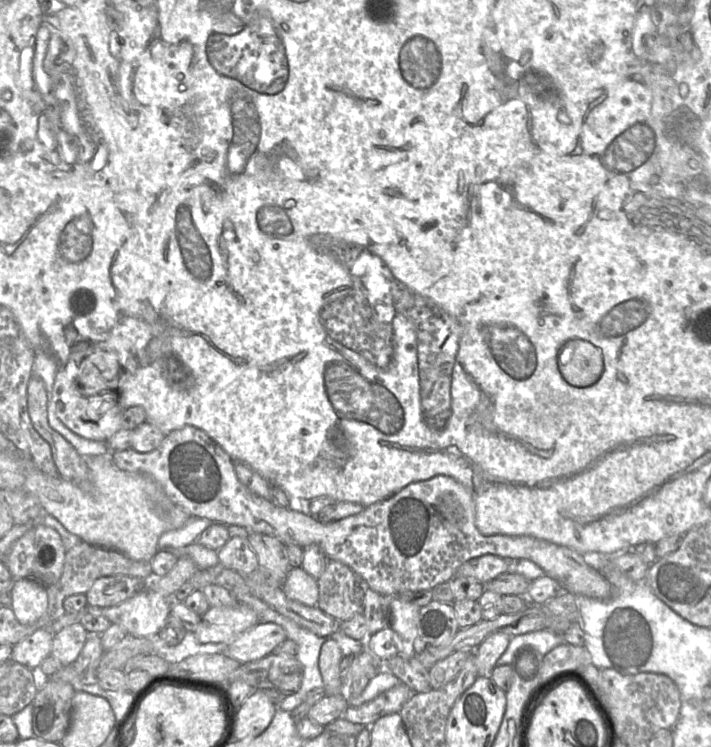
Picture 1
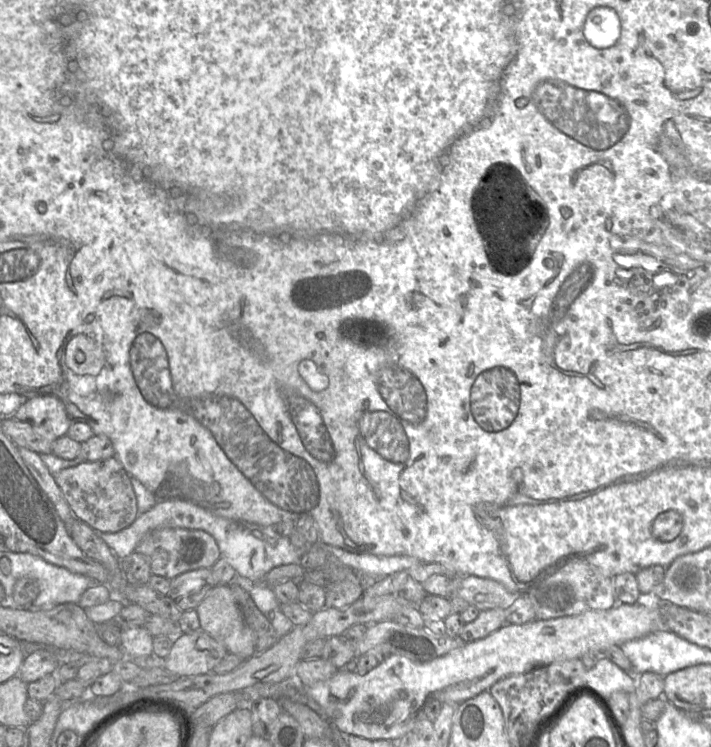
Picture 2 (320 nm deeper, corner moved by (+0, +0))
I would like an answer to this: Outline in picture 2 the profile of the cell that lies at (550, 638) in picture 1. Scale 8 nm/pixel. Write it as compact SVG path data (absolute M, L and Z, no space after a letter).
M600 656L592 669L586 671L585 682L606 699L616 691L631 694L637 687L635 675L628 674L609 658L603 656Z

